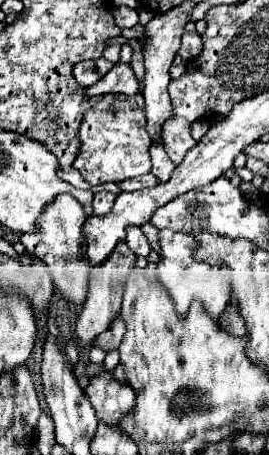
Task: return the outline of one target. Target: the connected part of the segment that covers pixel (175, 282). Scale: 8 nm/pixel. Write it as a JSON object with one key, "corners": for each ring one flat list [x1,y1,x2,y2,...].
{"corners":[[160,230,158,242,162,246,162,260,158,262,158,280,164,282,164,288,170,292,176,310,180,314,186,314,192,302,200,302,206,308,206,312,214,320,218,320,230,300,230,286,228,280,222,278,220,268,192,260,192,252,196,250,196,240,192,238,192,234]]}

